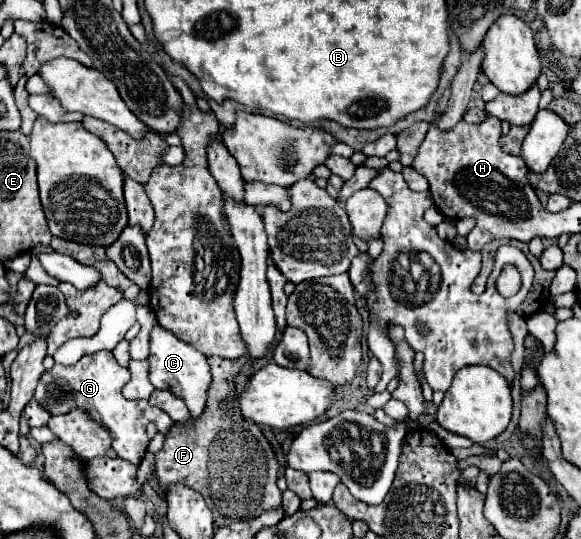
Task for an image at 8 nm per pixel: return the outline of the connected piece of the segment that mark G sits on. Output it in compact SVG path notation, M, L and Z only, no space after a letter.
M101 351L101 359L95 355L83 355L75 365L65 367L55 363L51 371L45 371L35 389L35 401L45 407L51 415L63 415L71 409L85 411L97 425L105 427L113 439L113 449L117 455L133 465L143 461L149 437L145 427L153 422L158 431L166 435L173 420L158 407L151 407L147 401L129 401L123 397L121 389L129 381L129 369L121 367L111 351Z

